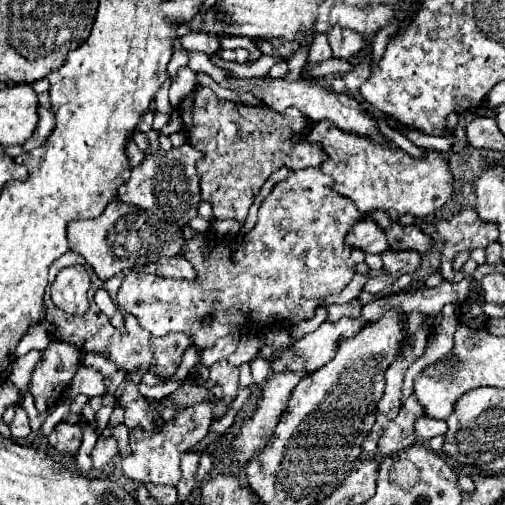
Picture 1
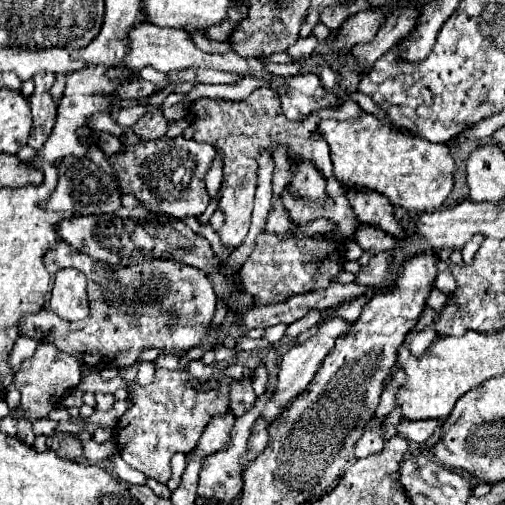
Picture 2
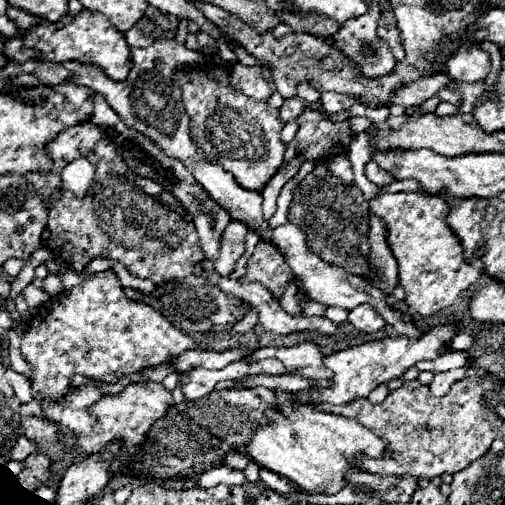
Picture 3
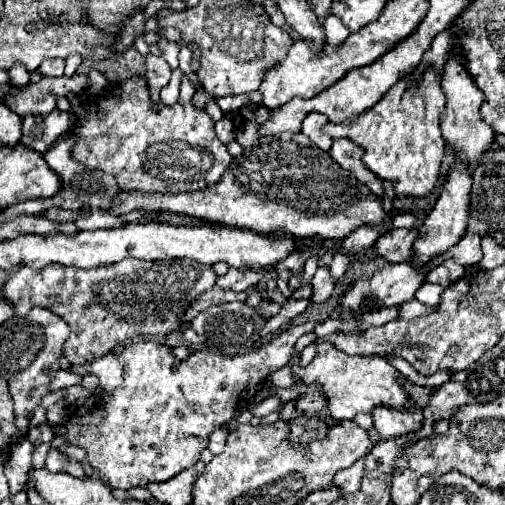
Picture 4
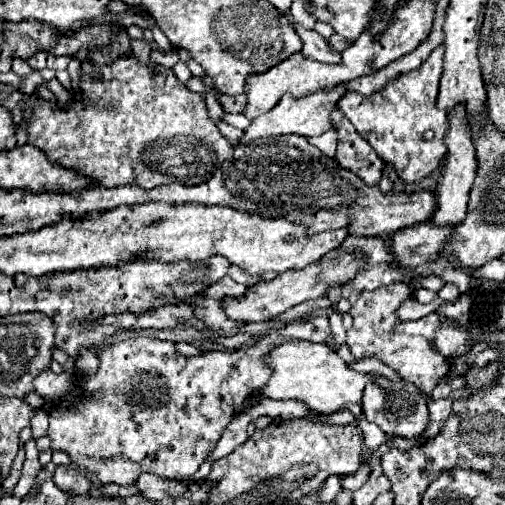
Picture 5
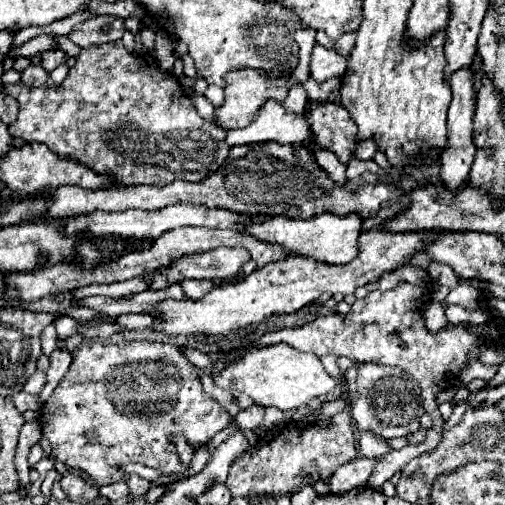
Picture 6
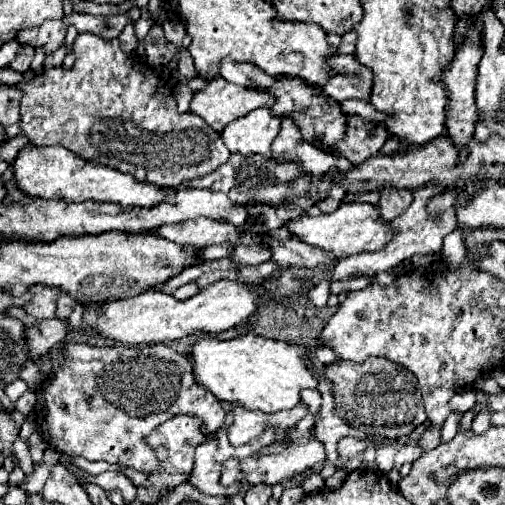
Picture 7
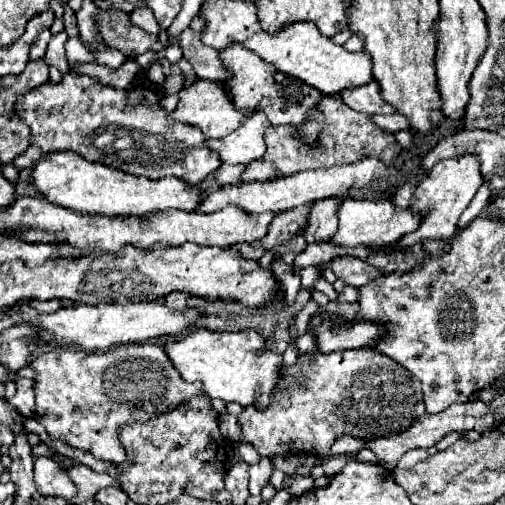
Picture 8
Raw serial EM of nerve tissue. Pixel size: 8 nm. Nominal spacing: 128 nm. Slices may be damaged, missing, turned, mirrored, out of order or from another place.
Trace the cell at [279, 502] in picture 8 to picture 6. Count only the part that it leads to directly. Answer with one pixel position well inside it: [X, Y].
[304, 498]

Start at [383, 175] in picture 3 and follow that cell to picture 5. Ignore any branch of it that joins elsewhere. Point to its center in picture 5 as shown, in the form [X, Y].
[327, 142]

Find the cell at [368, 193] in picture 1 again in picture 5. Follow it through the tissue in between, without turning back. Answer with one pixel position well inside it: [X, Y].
[402, 123]

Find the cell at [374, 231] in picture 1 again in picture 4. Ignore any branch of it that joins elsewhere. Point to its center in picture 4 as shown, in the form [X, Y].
[396, 246]

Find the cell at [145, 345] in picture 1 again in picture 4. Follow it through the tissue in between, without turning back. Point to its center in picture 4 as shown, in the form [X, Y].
[106, 307]

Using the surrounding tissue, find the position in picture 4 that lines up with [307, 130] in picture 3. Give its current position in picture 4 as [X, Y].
[226, 121]

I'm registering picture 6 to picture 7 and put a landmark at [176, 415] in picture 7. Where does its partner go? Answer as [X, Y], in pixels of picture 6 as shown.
[176, 415]

